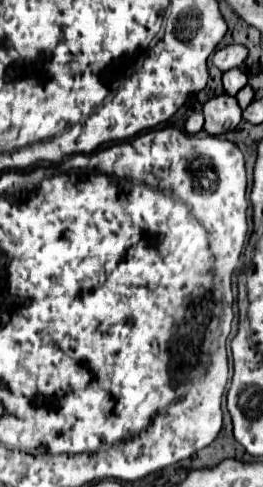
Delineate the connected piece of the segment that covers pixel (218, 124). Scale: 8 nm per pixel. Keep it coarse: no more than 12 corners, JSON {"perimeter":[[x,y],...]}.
{"perimeter":[[218,95],[204,105],[210,135],[232,131],[242,121],[236,97]]}

